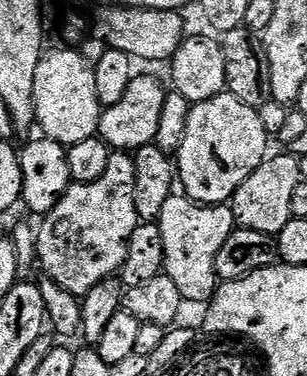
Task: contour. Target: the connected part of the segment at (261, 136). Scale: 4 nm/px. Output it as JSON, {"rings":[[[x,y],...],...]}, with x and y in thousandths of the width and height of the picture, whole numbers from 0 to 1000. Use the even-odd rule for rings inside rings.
{"rings":[[[749,245],[648,269],[619,293],[606,356],[573,410],[577,479],[606,500],[603,521],[651,545],[739,543],[772,503],[857,447],[879,383],[886,367],[863,348],[844,293],[782,274]]]}

